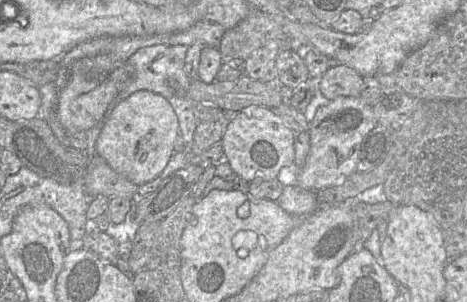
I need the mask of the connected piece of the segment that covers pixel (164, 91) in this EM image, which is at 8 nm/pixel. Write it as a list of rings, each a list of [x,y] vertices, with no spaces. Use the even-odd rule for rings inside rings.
[[[153,45],[138,49],[126,61],[127,71],[129,73],[128,83],[121,88],[118,95],[107,107],[104,117],[92,128],[85,131],[87,136],[87,154],[90,159],[96,154],[96,140],[106,122],[117,104],[128,98],[131,94],[139,90],[147,90],[161,95],[171,104],[175,111],[178,123],[179,132],[184,140],[183,152],[189,157],[189,164],[196,163],[196,157],[192,154],[194,131],[199,123],[195,116],[195,103],[187,97],[186,93],[190,87],[192,79],[190,79],[184,69],[185,57],[188,46],[185,45]]]

